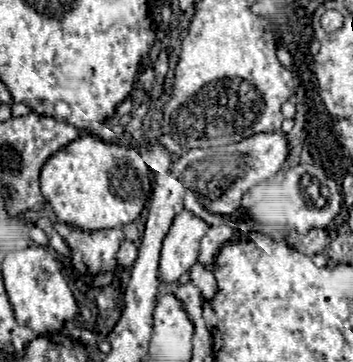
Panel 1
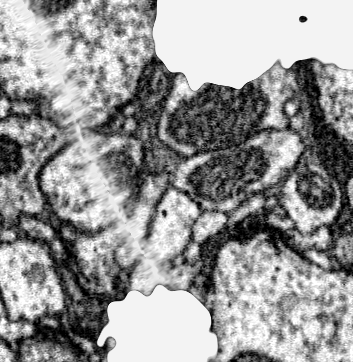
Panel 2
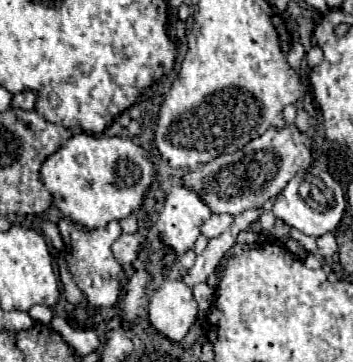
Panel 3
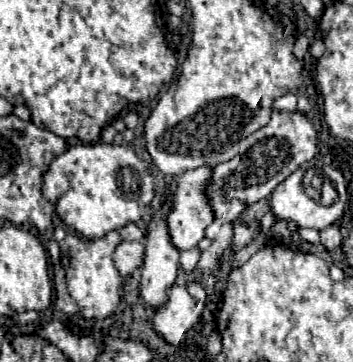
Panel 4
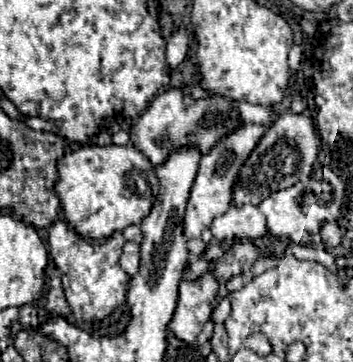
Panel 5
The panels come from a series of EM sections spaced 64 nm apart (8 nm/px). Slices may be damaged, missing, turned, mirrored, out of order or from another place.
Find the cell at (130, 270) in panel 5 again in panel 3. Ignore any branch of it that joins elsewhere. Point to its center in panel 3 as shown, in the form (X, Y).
(126, 249)

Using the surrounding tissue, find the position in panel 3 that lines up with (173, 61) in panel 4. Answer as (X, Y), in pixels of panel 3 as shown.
(176, 53)

